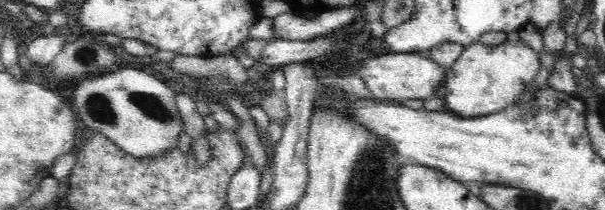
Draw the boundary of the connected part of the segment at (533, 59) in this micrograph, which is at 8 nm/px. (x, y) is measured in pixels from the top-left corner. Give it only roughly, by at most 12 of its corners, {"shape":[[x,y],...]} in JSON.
{"shape":[[523,40],[466,45],[446,69],[459,117],[516,104],[540,68]]}

